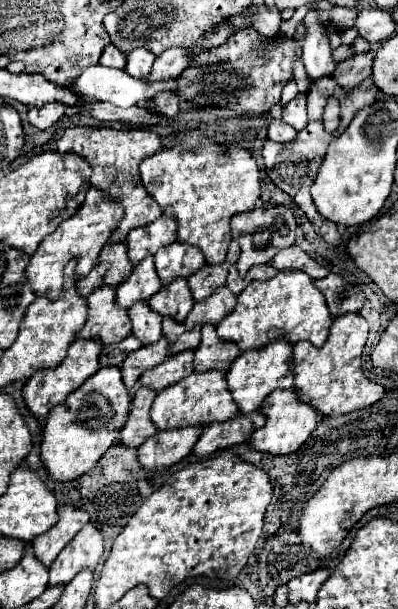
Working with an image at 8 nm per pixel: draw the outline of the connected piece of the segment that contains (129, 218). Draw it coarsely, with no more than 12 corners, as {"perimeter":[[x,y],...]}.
{"perimeter":[[73,127],[59,153],[93,169],[91,185],[125,215],[111,241],[161,217],[139,163],[161,149],[147,127]]}

